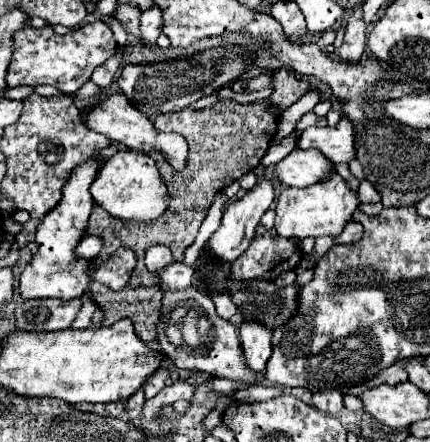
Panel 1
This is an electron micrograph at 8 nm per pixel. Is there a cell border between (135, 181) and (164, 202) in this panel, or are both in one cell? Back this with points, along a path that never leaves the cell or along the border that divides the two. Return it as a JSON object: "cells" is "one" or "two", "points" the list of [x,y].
{"cells":"one","points":[[145,197]]}

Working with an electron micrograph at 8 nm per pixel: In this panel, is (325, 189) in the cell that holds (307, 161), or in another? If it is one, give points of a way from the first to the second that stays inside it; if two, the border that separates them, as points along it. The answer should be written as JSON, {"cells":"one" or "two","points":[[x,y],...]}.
{"cells":"two","points":[[282,187],[306,188],[306,186],[317,184],[320,180],[325,180],[325,177],[335,169]]}

